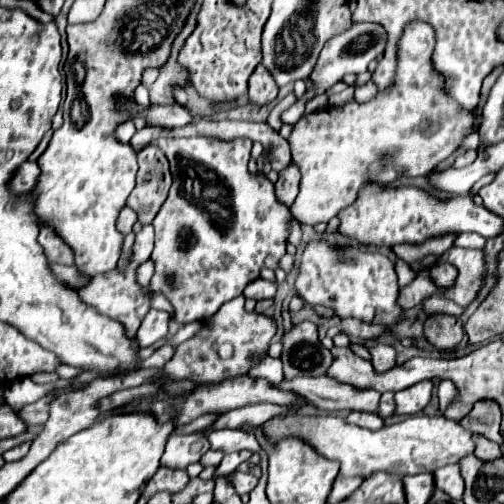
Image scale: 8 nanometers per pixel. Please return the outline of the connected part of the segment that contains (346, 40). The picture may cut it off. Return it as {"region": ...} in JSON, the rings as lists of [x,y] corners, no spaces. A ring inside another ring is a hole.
{"region":[[[353,24],[347,32],[343,34],[337,34],[329,40],[329,44],[325,44],[325,50],[321,50],[319,58],[317,58],[317,64],[309,76],[309,80],[313,82],[313,86],[309,90],[305,90],[305,94],[301,98],[297,98],[297,102],[287,108],[283,114],[281,114],[281,122],[283,124],[295,124],[303,112],[305,112],[305,104],[319,96],[319,94],[325,94],[333,84],[341,82],[345,74],[361,74],[367,70],[369,62],[375,60],[377,56],[381,56],[385,50],[385,30],[381,26],[373,26],[373,24]]]}

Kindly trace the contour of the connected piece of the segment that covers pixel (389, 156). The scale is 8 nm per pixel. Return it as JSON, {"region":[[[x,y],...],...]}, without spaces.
{"region":[[[409,22],[397,40],[397,70],[393,86],[389,90],[377,92],[369,102],[347,102],[339,108],[325,108],[311,114],[305,114],[287,138],[291,146],[291,162],[301,170],[301,190],[293,204],[293,216],[301,224],[315,226],[317,222],[329,222],[343,208],[357,200],[363,184],[375,182],[381,186],[393,184],[399,176],[417,178],[433,172],[443,160],[453,156],[463,138],[483,122],[481,114],[475,114],[475,108],[467,110],[449,94],[445,94],[445,78],[433,68],[431,54],[435,48],[435,30],[427,22]]]}

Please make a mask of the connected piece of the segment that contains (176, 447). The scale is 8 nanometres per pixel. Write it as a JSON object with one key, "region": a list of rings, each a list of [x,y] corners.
{"region":[[[173,434],[165,446],[165,454],[161,458],[163,466],[187,468],[189,464],[201,460],[207,452],[209,440],[205,434]]]}

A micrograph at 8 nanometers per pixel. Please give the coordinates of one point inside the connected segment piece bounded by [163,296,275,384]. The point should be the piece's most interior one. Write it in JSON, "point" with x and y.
{"point":[249,334]}

